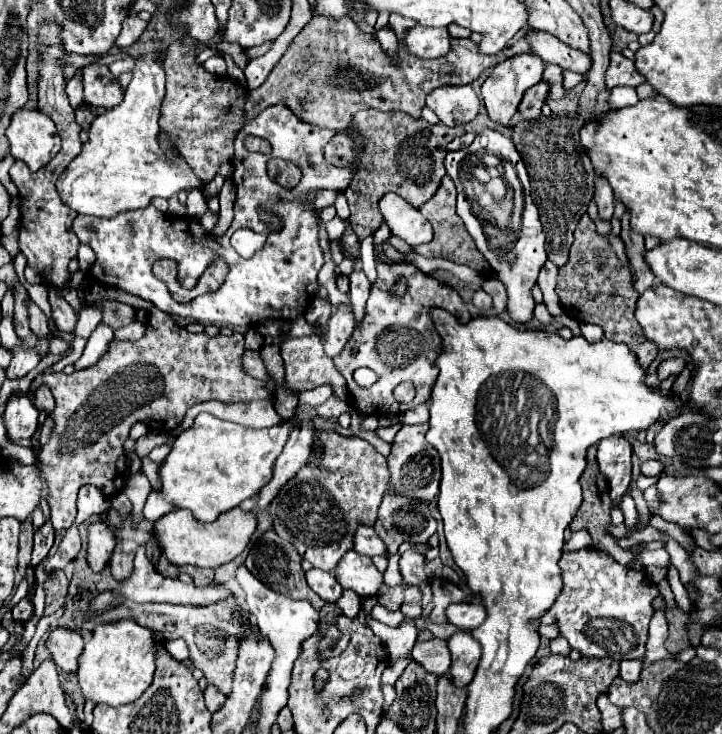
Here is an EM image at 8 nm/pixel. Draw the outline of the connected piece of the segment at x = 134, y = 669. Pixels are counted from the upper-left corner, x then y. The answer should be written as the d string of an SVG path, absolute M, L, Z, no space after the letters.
M117 620L99 624L93 630L91 640L85 644L79 656L79 668L75 672L79 688L85 700L121 706L135 702L151 684L155 672L155 640L151 630L131 620Z

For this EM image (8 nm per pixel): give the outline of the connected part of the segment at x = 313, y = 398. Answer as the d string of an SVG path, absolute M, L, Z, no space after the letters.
M329 385L319 386L313 390L301 392L299 394L300 405L319 406L328 400L333 394L333 389Z

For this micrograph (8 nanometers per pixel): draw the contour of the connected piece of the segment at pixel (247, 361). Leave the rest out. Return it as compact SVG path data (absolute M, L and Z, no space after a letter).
M245 350L241 358L243 358L243 360L241 360L241 362L243 362L243 370L245 370L247 374L251 374L253 378L259 378L259 380L267 380L267 378L269 378L269 374L267 374L267 370L265 370L265 366L263 366L263 360L259 358L259 352Z

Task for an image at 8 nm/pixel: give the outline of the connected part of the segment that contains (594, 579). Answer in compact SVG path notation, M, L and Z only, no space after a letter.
M601 550L563 554L559 568L563 588L547 612L555 618L555 626L559 628L559 634L567 638L569 646L583 656L607 656L619 662L641 658L645 654L649 620L655 612L651 602L659 594L645 572L621 566Z

